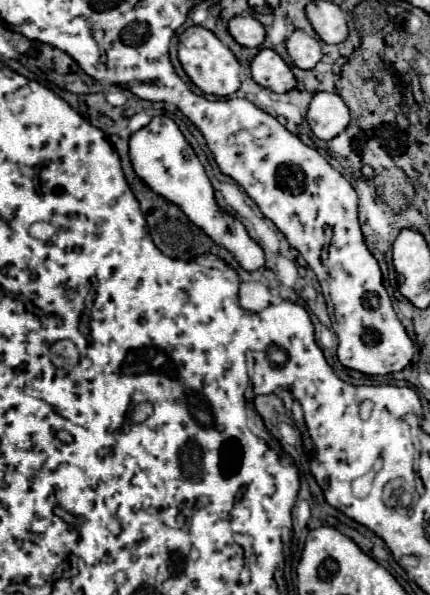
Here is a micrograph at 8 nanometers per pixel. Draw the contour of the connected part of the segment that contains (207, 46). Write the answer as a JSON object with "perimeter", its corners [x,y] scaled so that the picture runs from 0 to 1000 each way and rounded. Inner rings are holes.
{"perimeter":[[[451,44],[433,50],[419,64],[414,77],[414,97],[442,134],[474,155],[474,158],[498,158],[498,161],[535,161],[558,148],[558,104],[540,91],[530,77],[521,77],[498,54]],[[442,67],[456,67],[465,77],[447,77]]]}

